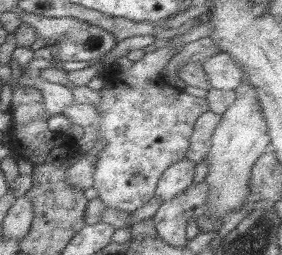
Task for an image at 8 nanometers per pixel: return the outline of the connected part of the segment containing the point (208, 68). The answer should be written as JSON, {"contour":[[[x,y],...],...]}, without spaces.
{"contour":[[[216,53],[211,58],[205,58],[202,68],[211,89],[235,90],[244,77],[241,66],[237,66],[227,53]]]}

